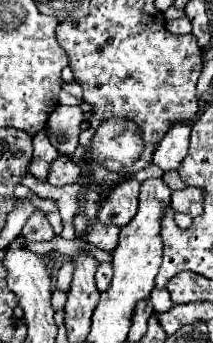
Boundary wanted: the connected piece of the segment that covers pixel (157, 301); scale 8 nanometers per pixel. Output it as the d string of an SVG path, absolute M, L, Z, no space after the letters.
M152 290L152 294L150 294L150 300L152 300L152 306L154 306L154 310L156 312L166 312L166 310L170 310L174 304L172 304L172 300L170 300L170 294L168 294L168 290Z

